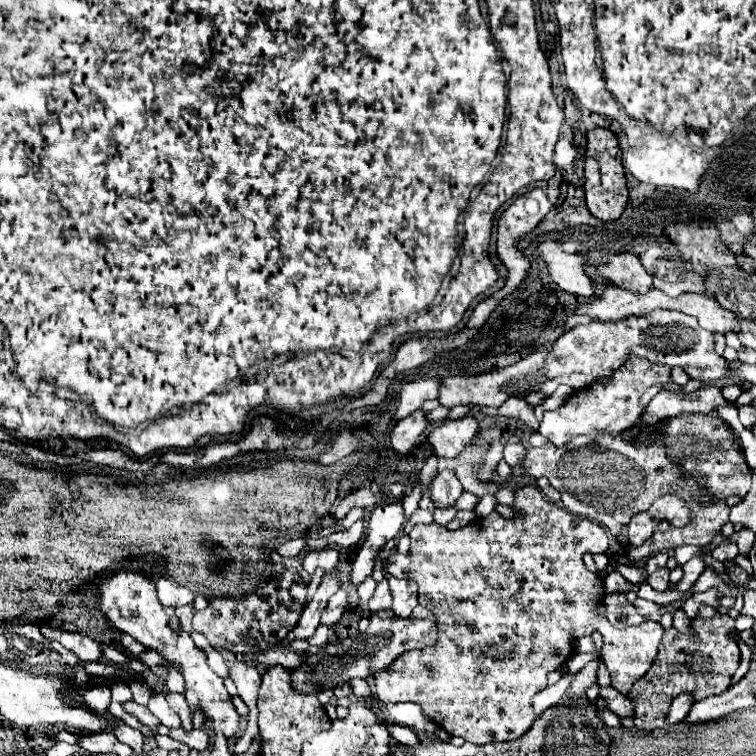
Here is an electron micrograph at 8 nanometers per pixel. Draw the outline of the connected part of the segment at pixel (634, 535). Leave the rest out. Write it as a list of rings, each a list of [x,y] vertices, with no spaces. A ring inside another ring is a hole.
[[[645,515],[641,517],[633,517],[629,521],[629,543],[633,543],[635,547],[641,547],[649,537],[651,537],[651,525],[647,525],[647,519]]]

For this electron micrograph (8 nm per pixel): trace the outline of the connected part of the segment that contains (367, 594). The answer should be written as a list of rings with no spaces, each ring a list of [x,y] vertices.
[[[372,576],[368,577],[359,587],[358,595],[362,603],[367,603],[374,593],[377,583]]]

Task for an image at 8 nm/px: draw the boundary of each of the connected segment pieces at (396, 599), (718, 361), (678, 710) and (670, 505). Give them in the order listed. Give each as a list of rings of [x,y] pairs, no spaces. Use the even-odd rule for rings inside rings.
[[[389,577],[389,589],[393,597],[393,613],[399,617],[409,617],[417,605],[417,583],[409,579]]]
[[[655,309],[647,317],[629,317],[619,323],[587,323],[577,325],[563,333],[551,347],[545,359],[543,375],[547,379],[557,379],[567,373],[593,373],[595,377],[609,377],[621,367],[629,353],[635,353],[651,363],[667,367],[683,367],[691,379],[717,381],[733,377],[727,361],[715,353],[715,339],[711,331],[699,327],[697,319],[681,311]],[[631,321],[637,321],[631,325]]]
[[[679,695],[679,697],[671,703],[671,707],[669,707],[669,713],[667,713],[667,717],[665,717],[665,725],[675,725],[675,723],[683,721],[683,719],[687,717],[691,705],[693,705],[691,695],[683,695],[683,697]]]
[[[675,493],[659,497],[651,505],[647,515],[651,517],[651,521],[667,519],[675,527],[685,527],[691,523],[691,507],[689,507],[689,503],[683,497],[675,495]]]

